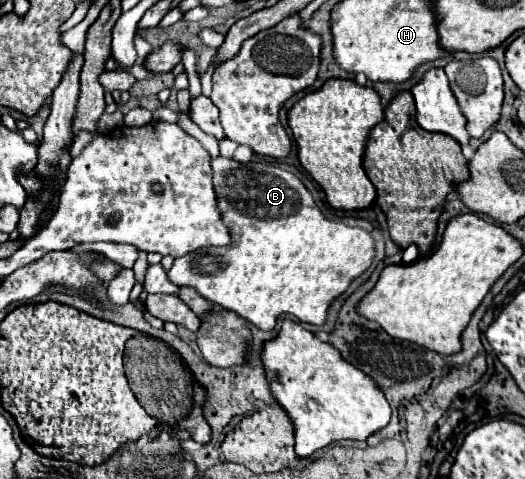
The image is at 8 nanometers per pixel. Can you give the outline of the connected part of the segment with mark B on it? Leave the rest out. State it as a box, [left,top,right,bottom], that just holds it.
[168,156,374,330]

